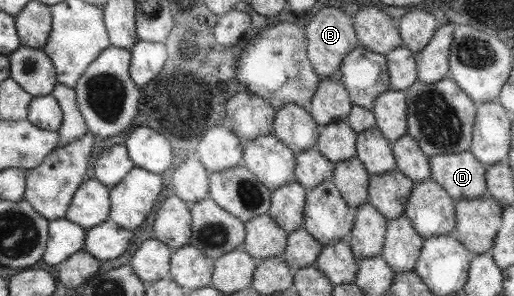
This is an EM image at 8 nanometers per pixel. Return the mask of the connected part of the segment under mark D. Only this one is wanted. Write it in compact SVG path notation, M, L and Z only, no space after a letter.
M470 151L456 154L440 154L427 157L431 180L439 184L454 201L468 200L485 196L485 169Z

